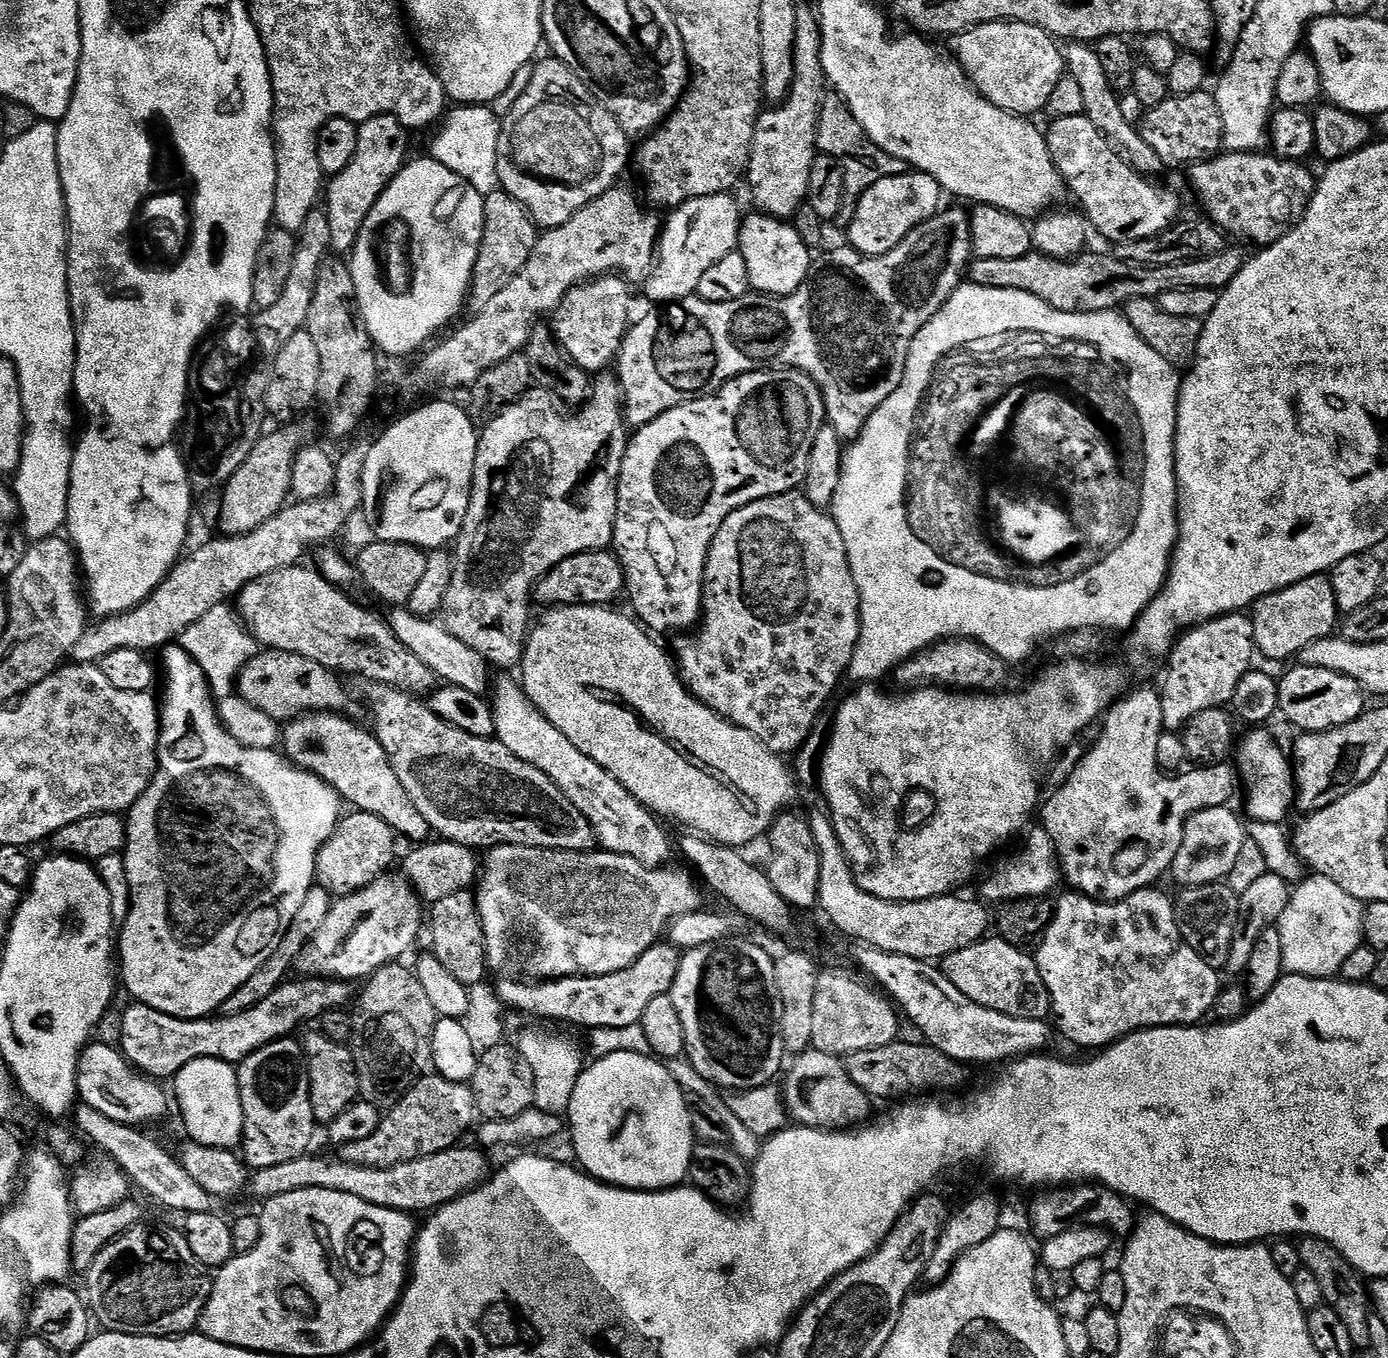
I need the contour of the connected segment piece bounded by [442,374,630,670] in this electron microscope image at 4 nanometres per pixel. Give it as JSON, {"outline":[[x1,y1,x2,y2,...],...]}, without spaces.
{"outline":[[600,374,595,377,591,393,584,401,577,416,571,416,571,411,565,410,558,403,555,396,547,390,529,390,520,399,501,408,496,416,483,425,479,433,480,441,474,458,474,478,472,479,472,497,470,506,466,510,466,522,454,541,452,553,452,577,450,590,446,590,444,607,442,609,442,622,459,638,466,642,470,650,478,650,482,658,488,660,489,665,500,667,500,670,512,670,524,658,524,646,530,635,530,620,528,624,528,600,533,599,534,589,541,578,551,568,558,566,566,558,583,552,599,552,607,549,612,542,614,522,618,514,618,482,622,470,622,458,628,449,630,439,629,429,624,418,624,402,620,394,620,382,615,375]]}

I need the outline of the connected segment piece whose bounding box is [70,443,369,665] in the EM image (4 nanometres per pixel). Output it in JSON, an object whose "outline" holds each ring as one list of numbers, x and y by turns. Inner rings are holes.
{"outline":[[356,444,353,448,348,448,344,453,341,454,340,460,335,461,336,473,334,474,334,482,332,483,332,489,326,493,324,496,319,496,313,500,296,500,295,502,289,502,285,504,284,509,278,514,274,514,274,518,270,518,270,522,262,522,262,526,258,526,258,530,253,532,247,532,244,536,225,536,221,535,220,540,208,540,205,544,200,544,192,553,189,551,187,554,181,555,180,559,177,560,176,565,168,571,168,577,163,580,158,587,152,591,152,593,147,596,138,606,134,606,130,610,126,610,122,614,114,614,113,616,105,616,103,618,97,619,95,622,89,623,84,629,82,638,78,638,78,642,74,642,70,653,70,660,73,664,94,664,99,665,102,658,106,658,106,654,112,654,114,650,138,650,139,652,146,652,149,654,155,653,154,650,163,650,173,642,179,641,181,634,186,631,190,626,194,626,194,622,198,622,202,618,202,614,210,614,210,610,214,610,214,606,219,604,228,604,233,598,240,595,240,592,248,584,254,582,255,579,262,578,263,575,272,574,275,571,282,570,284,567,294,567,299,565,304,559,303,556,307,554,311,548,319,549,321,546,319,544,324,544,327,540,332,540,344,527,348,524,348,519,352,515,359,513,361,511,364,495,362,494,362,474,364,473,364,467,366,466,366,458,368,457,369,445]]}

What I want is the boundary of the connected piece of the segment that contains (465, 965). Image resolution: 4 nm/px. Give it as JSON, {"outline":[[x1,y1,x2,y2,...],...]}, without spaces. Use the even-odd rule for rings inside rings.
{"outline":[[471,891,449,894,447,898,431,905,430,912,432,917,426,920,426,936,432,939,430,955,438,958,443,968,468,989,484,982,490,969,482,934,482,918,478,914,475,895]]}

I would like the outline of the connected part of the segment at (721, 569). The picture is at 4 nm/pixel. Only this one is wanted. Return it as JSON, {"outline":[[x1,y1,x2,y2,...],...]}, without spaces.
{"outline":[[803,491,783,492,770,498,762,498,742,506,722,522,718,534,708,551,708,561,704,567,704,607,702,619,691,634,675,637,676,652,674,663,680,673,680,681,688,688,688,693,696,700,701,700,710,710,714,710,723,720,754,734,758,742,766,745,777,754,795,753,813,733,816,719,836,692,840,679,845,679,854,650,860,637,860,595,850,570,850,558,846,554,846,542,842,542,842,530,838,530,836,519,825,509,814,506,805,498]]}

